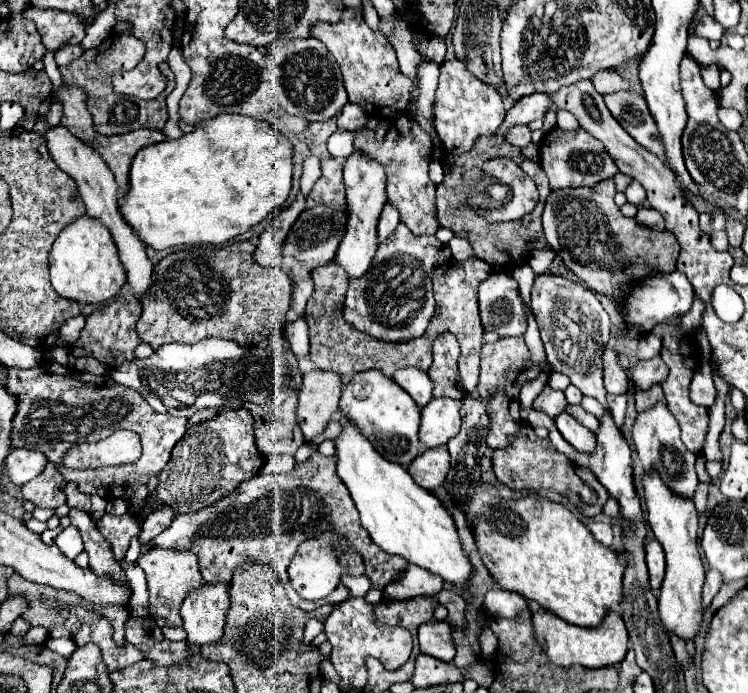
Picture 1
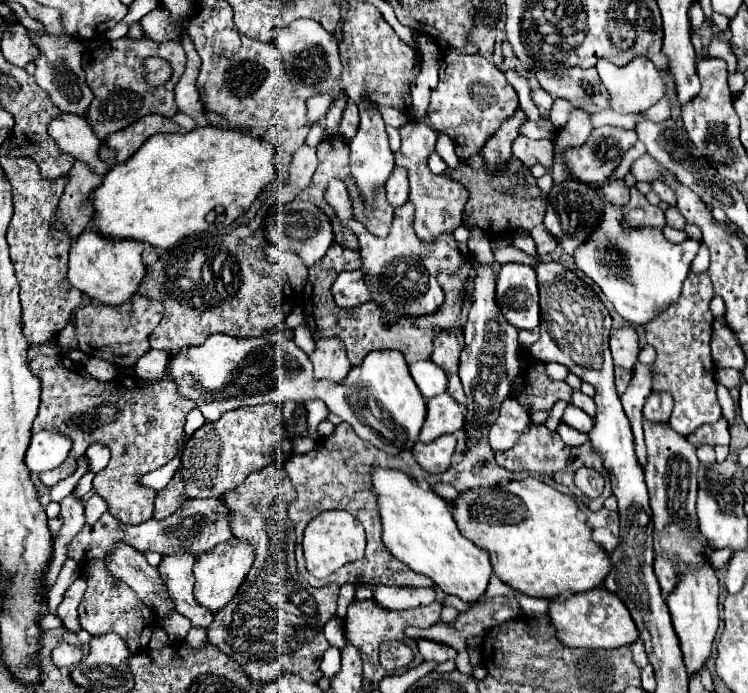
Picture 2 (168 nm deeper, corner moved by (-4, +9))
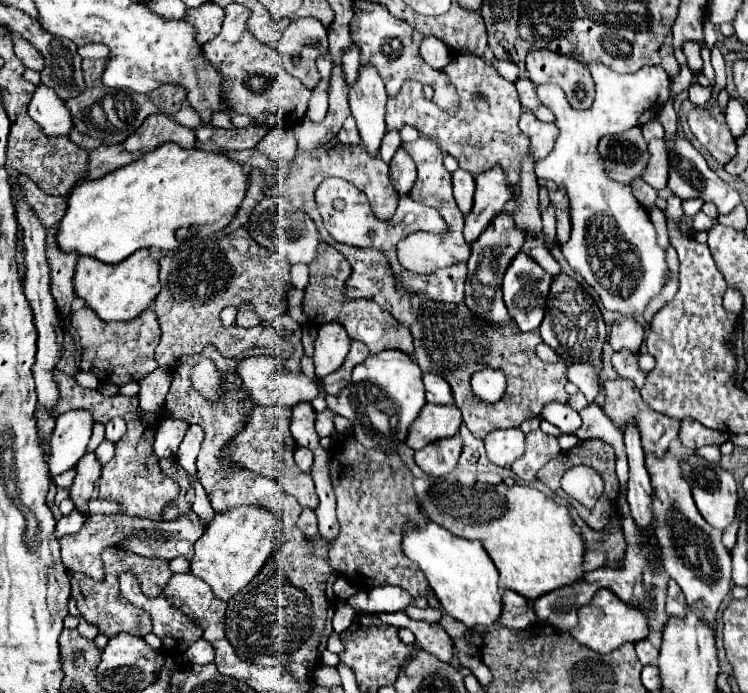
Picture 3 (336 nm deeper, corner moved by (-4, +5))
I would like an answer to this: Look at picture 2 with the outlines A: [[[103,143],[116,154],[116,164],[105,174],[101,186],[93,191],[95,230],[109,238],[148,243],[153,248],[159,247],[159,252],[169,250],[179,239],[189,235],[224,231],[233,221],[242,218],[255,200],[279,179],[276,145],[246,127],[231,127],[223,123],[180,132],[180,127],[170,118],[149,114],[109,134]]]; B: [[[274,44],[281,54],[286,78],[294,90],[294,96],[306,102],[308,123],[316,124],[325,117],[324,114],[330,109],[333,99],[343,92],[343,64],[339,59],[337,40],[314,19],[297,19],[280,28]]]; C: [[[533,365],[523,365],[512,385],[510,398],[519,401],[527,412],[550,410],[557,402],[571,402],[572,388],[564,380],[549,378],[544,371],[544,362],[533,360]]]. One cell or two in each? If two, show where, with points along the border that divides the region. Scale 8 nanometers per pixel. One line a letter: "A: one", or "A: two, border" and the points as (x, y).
A: two, border (179, 132), (152, 134), (124, 162), (116, 164)
B: two, border (332, 99), (321, 93), (305, 101)
C: one

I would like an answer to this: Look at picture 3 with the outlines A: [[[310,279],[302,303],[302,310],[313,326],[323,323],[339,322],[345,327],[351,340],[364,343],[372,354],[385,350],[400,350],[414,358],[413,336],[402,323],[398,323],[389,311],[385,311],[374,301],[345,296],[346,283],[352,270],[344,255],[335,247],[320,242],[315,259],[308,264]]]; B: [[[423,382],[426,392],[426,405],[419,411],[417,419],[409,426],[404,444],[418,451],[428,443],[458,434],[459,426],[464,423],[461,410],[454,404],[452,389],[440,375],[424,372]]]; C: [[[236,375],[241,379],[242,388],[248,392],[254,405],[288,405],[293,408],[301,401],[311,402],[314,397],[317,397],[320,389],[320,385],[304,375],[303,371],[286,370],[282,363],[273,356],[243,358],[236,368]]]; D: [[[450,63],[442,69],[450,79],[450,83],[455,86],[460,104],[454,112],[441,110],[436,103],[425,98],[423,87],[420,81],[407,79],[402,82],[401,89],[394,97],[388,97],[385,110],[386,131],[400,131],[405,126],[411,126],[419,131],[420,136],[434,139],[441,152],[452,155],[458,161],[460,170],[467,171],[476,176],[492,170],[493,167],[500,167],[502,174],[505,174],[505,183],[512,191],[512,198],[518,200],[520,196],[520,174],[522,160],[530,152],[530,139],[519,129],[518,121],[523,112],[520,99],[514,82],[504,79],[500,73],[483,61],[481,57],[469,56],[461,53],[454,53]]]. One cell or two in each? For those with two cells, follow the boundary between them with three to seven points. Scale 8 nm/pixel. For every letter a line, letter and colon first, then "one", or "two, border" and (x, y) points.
A: one
B: two, border (426, 403), (440, 403), (453, 403)
C: one
D: one

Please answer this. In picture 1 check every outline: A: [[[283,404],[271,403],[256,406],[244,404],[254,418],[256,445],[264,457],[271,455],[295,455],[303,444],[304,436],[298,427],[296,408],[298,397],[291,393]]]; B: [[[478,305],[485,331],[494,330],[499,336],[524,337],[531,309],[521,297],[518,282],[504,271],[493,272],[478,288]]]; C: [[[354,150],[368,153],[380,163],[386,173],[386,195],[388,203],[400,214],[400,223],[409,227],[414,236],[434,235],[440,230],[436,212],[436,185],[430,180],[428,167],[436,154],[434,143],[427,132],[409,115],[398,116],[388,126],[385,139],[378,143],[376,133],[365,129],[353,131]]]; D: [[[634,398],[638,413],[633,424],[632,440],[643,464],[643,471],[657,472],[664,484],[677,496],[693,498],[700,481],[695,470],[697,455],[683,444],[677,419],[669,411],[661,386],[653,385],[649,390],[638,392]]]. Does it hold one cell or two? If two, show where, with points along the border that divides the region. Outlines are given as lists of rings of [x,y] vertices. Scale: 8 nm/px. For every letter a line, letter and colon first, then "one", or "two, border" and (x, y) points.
A: one
B: one
C: one
D: two, border (664, 401), (657, 402), (638, 413)

